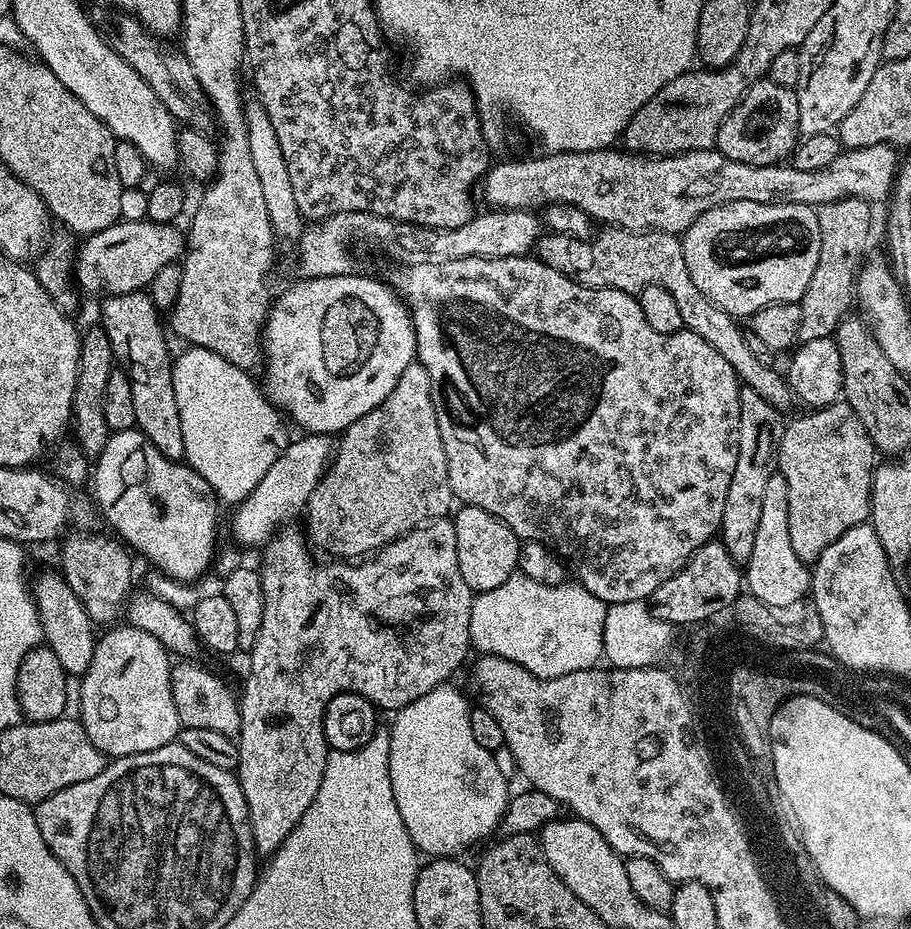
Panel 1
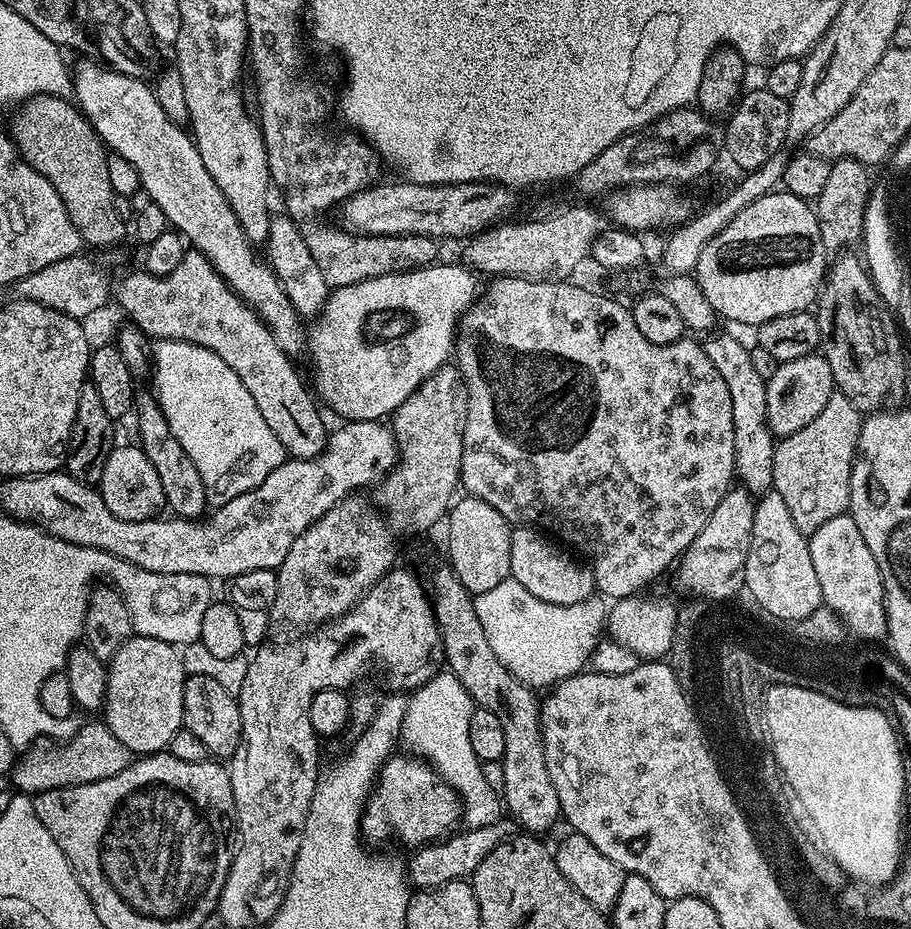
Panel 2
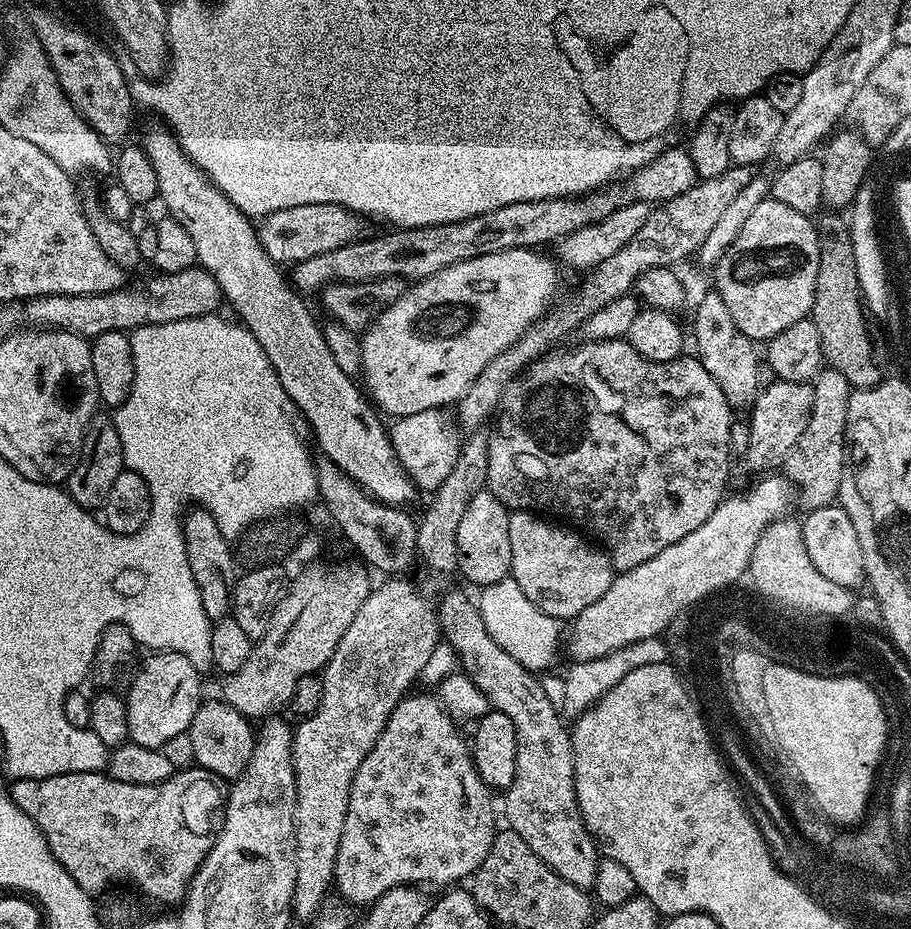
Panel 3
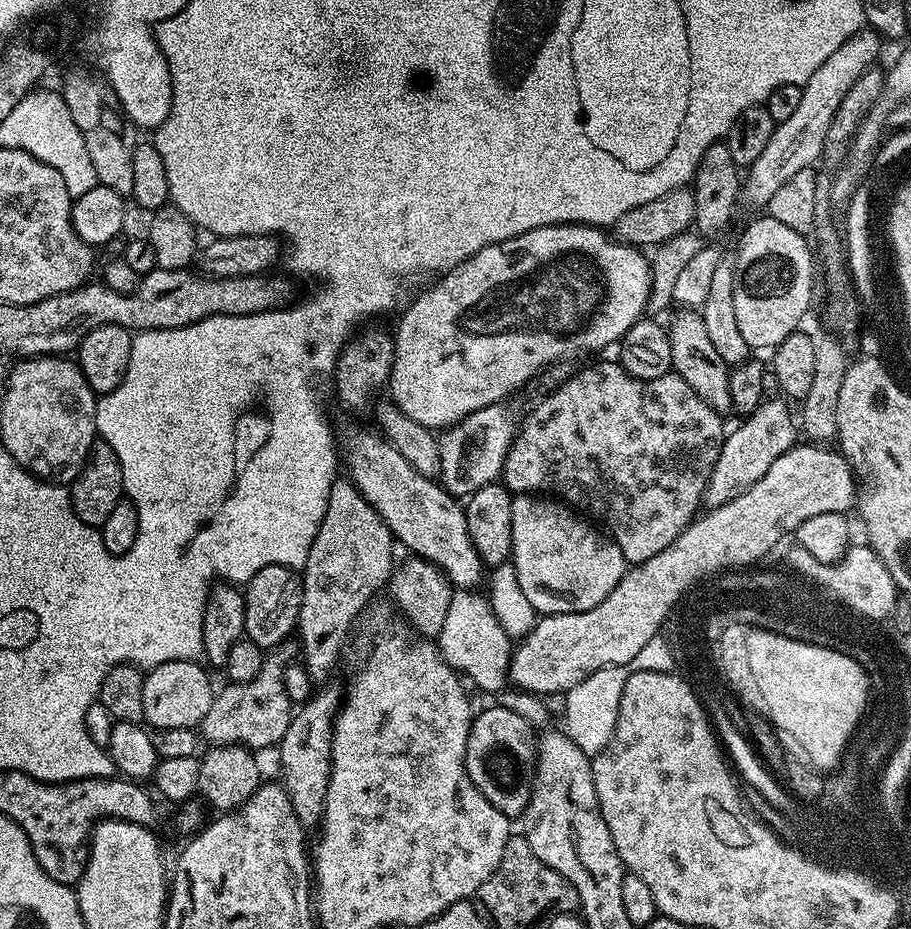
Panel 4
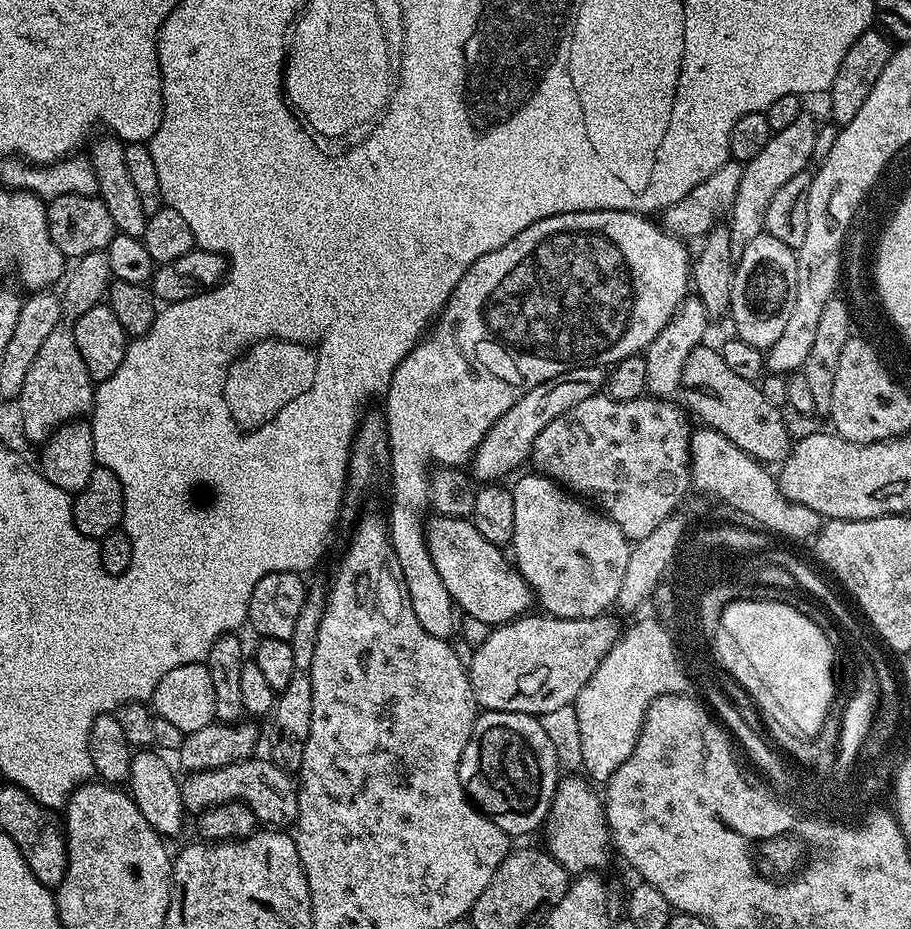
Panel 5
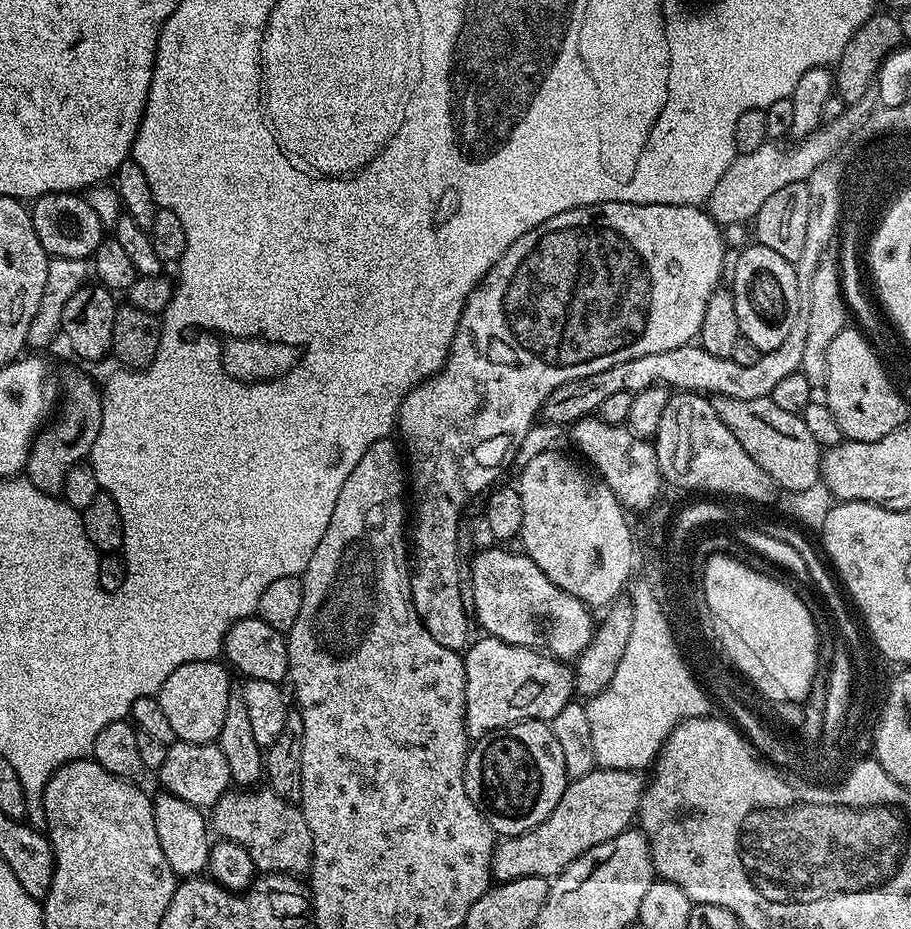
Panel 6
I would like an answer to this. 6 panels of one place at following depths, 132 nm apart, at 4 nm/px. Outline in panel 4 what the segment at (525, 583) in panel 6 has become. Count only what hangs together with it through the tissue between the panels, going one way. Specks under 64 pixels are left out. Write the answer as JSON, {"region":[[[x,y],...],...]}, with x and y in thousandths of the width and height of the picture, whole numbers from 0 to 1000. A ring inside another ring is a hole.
{"region":[[[407,464],[408,465],[382,465],[379,467],[378,474],[375,469],[375,497],[377,501],[379,497],[382,502],[383,509],[381,508],[381,511],[384,513],[386,520],[390,521],[391,526],[402,536],[402,540],[406,540],[406,545],[411,545],[411,549],[419,558],[419,562],[424,562],[424,566],[430,572],[434,584],[438,587],[438,589],[440,586],[441,589],[449,590],[449,592],[452,593],[449,595],[451,595],[453,600],[471,603],[473,607],[482,609],[484,616],[491,620],[492,625],[502,634],[521,634],[524,632],[521,629],[526,626],[527,619],[529,619],[528,624],[532,619],[533,609],[527,604],[525,592],[520,592],[520,583],[516,583],[516,571],[512,566],[512,553],[509,552],[510,544],[506,541],[502,535],[491,530],[486,521],[480,519],[477,516],[459,510],[459,506],[454,506],[454,502],[450,502],[450,497],[446,497],[446,493],[441,493],[441,489],[437,489],[437,484],[432,484],[430,479],[422,473],[416,464]]]}

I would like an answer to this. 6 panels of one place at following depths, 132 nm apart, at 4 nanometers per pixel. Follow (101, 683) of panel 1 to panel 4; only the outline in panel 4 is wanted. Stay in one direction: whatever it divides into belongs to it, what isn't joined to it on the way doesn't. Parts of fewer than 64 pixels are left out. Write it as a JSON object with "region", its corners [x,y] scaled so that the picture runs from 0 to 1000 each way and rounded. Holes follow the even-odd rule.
{"region":[[[188,710],[166,720],[158,729],[156,738],[157,778],[168,785],[187,781],[215,784],[226,773],[235,740],[224,724],[225,716],[213,710]]]}

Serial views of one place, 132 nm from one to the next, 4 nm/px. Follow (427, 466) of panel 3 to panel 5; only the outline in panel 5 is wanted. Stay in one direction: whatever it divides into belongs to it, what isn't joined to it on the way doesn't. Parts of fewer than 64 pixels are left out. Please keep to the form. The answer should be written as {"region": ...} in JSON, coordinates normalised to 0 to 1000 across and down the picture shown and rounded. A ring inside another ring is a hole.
{"region":[[[649,392],[621,398],[615,405],[586,416],[582,424],[573,424],[573,428],[569,428],[569,433],[564,433],[564,437],[560,437],[560,441],[555,441],[555,446],[551,446],[542,459],[538,459],[533,471],[529,471],[523,481],[516,496],[517,511],[527,519],[552,518],[557,508],[564,507],[574,495],[576,498],[583,492],[586,471],[591,471],[591,467],[595,467],[595,463],[599,463],[608,450],[621,446],[626,437],[634,437],[640,429],[658,425],[664,413],[664,397],[660,393]]]}

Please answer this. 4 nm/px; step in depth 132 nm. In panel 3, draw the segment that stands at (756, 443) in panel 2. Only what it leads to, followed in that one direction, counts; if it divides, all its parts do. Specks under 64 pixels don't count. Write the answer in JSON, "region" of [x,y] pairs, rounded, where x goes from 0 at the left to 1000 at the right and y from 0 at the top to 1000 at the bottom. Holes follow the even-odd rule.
{"region":[[[777,312],[777,315],[765,325],[764,337],[760,340],[757,366],[759,369],[760,366],[764,369],[764,386],[771,390],[771,394],[775,394],[779,407],[784,407],[788,416],[793,416],[793,424],[797,424],[797,433],[804,440],[824,440],[830,425],[834,423],[831,395],[836,388],[830,382],[831,371],[819,360],[814,360],[814,355],[810,355],[810,350],[801,338],[801,329],[793,325],[793,321],[785,312]]]}

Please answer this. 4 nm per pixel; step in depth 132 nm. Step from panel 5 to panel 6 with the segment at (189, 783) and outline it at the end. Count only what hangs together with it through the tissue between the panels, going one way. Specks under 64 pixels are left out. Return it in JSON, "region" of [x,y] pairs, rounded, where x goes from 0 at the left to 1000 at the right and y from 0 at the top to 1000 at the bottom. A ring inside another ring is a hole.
{"region":[[[281,846],[276,850],[247,853],[231,871],[231,887],[238,901],[261,906],[261,911],[272,916],[282,940],[330,941],[342,933],[342,899],[334,873],[301,855],[299,848]]]}

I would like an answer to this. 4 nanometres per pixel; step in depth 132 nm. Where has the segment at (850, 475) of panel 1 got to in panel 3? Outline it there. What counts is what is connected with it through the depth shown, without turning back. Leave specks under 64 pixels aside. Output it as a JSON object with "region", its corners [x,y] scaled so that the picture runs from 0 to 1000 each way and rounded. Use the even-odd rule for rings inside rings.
{"region":[[[906,395],[891,413],[894,441],[889,441],[889,454],[880,463],[880,471],[872,476],[872,484],[861,495],[859,511],[869,522],[873,533],[884,543],[884,548],[905,547],[921,535],[924,506],[926,505],[926,464],[929,463],[929,437],[937,421],[933,411],[920,398]]]}

